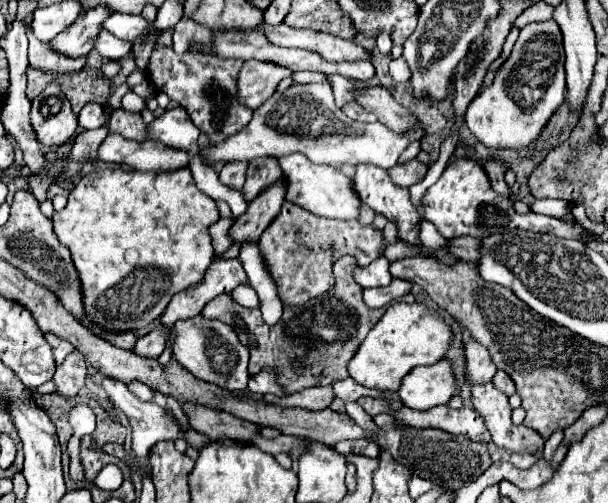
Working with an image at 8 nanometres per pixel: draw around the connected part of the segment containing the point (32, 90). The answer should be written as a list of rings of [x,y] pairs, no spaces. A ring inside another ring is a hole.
[[[28,66],[28,86],[26,86],[28,100],[36,98],[50,80],[58,80],[58,72],[44,72],[44,70]]]

